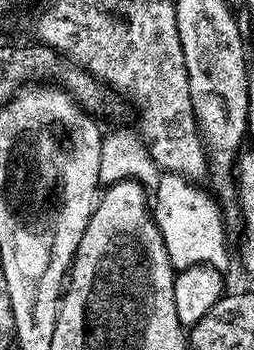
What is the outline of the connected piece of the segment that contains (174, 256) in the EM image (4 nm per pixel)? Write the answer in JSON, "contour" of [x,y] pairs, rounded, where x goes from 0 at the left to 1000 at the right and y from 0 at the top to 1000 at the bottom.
{"contour":[[[657,489],[638,497],[610,551],[602,540],[602,617],[634,671],[650,683],[650,717],[665,717],[665,740],[693,771],[740,769],[764,757],[835,757],[843,769],[890,771],[894,757],[894,666],[878,657],[878,620],[862,611],[870,586],[843,560],[799,540],[780,540],[764,514],[717,494]]]}

